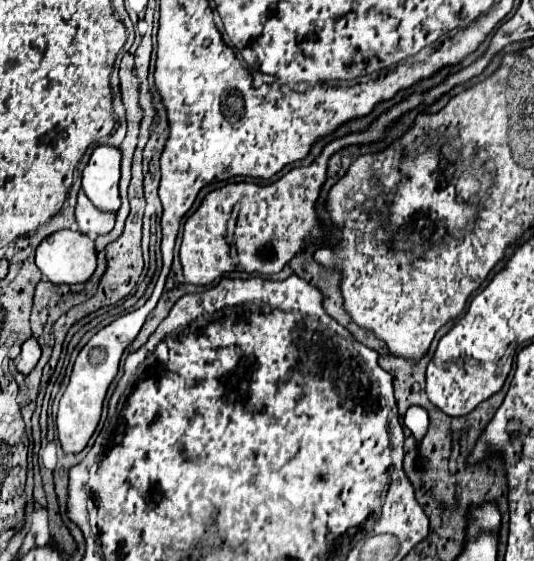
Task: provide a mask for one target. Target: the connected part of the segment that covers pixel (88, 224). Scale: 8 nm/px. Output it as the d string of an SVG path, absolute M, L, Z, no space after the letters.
M79 191L79 201L75 207L75 219L79 225L79 231L89 235L89 237L97 237L97 235L105 235L113 229L115 225L115 215L107 213L107 211L99 211L83 191Z

